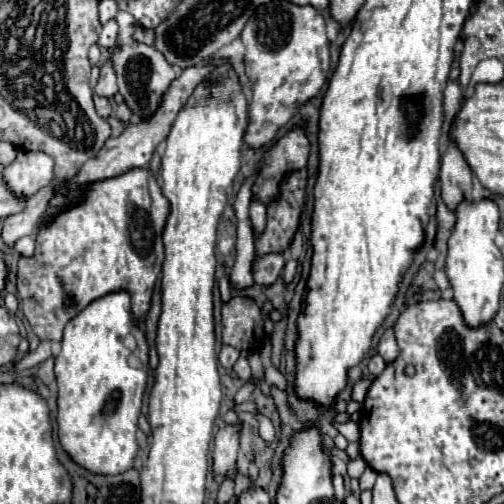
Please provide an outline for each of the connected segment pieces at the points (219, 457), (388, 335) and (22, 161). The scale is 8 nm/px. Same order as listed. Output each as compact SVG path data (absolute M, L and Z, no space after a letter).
M241 424L221 426L215 436L213 474L215 474L217 484L223 484L235 474L237 452L239 452L239 430L241 430Z
M389 326L381 338L379 338L379 344L377 344L377 352L385 358L385 362L393 362L397 358L397 342L395 342L395 332L393 332L393 326Z
M19 152L15 162L3 170L5 184L17 196L33 196L53 178L55 162L45 152Z

